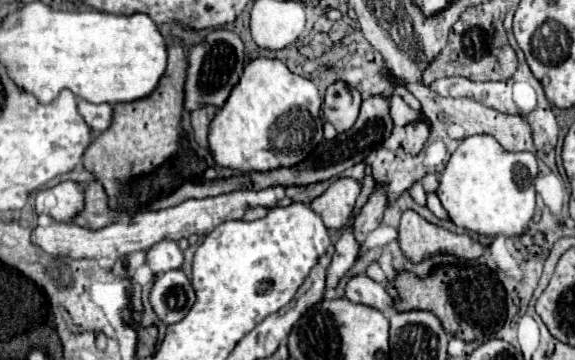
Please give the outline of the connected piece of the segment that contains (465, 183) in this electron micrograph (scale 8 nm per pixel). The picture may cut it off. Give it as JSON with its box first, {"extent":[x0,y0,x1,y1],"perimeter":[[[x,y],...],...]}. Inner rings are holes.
{"extent":[436,134,538,236],"perimeter":[[[486,134],[468,136],[442,170],[436,194],[456,226],[486,236],[518,236],[534,216],[536,172],[538,166],[532,152],[508,152],[496,138]]]}

